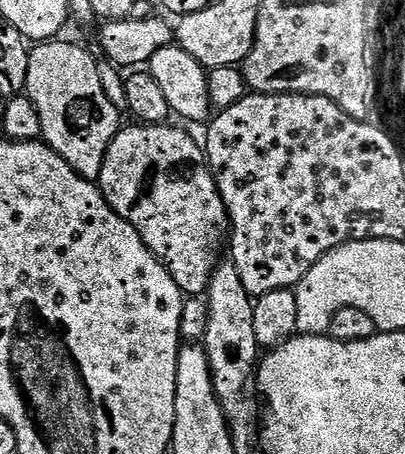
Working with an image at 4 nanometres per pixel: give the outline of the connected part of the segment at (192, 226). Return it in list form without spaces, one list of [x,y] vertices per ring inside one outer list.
[[[171,124],[125,125],[114,136],[102,164],[98,179],[104,199],[142,236],[146,248],[170,272],[174,284],[186,296],[200,296],[205,293],[218,263],[221,261],[220,249],[225,249],[230,234],[228,209],[224,207],[222,196],[216,187],[212,170],[208,166],[205,147],[200,146],[184,130]]]

